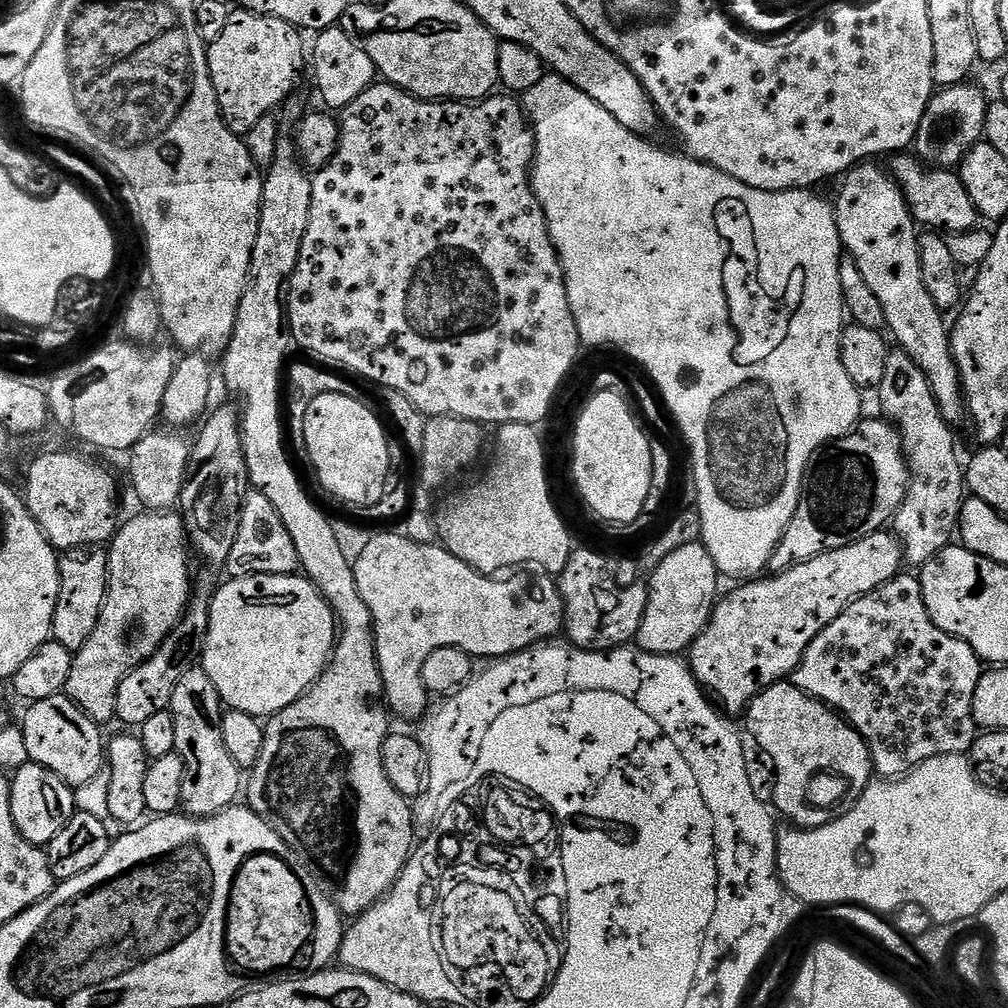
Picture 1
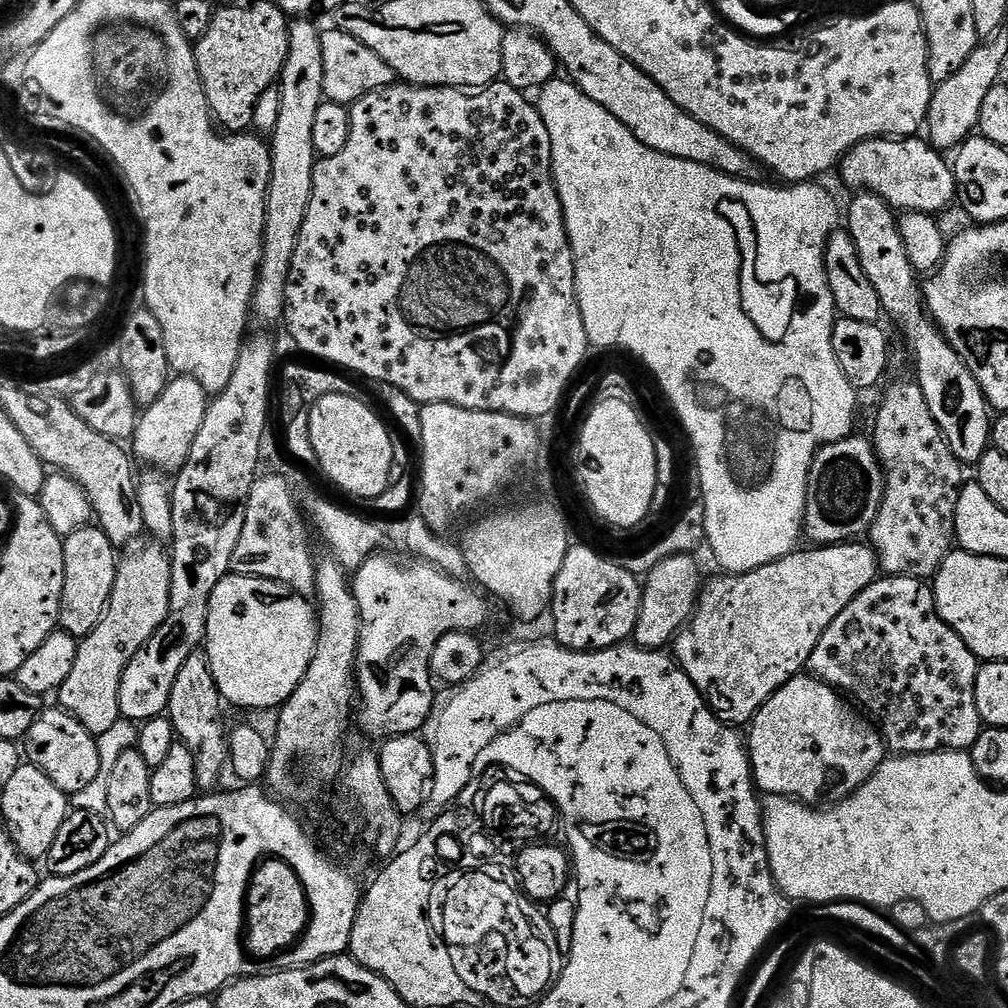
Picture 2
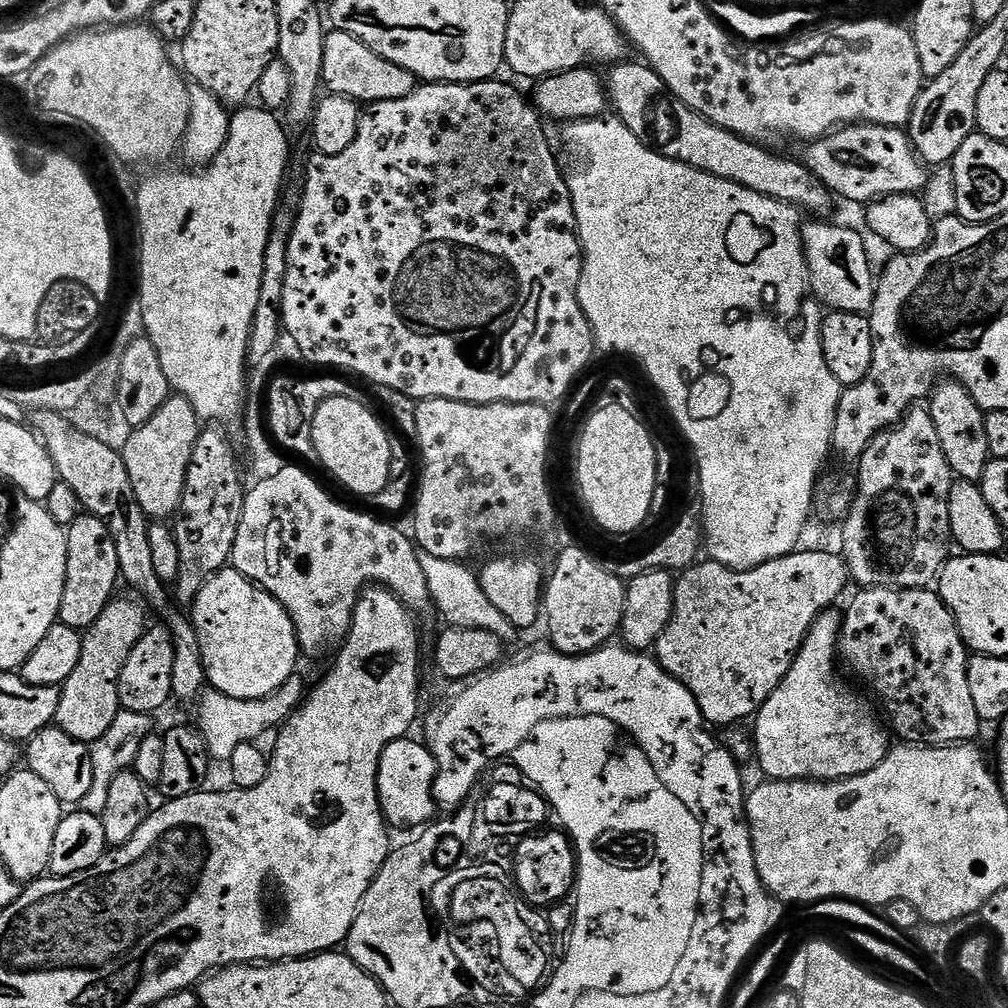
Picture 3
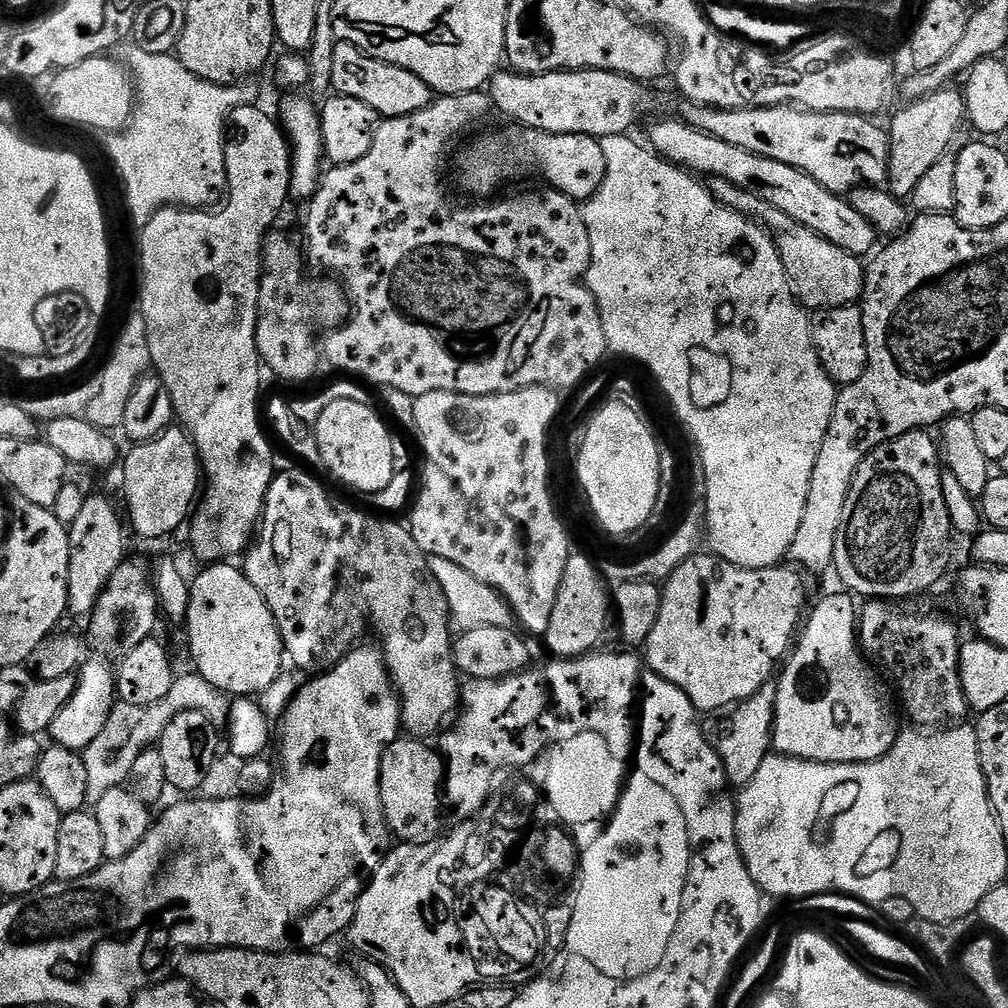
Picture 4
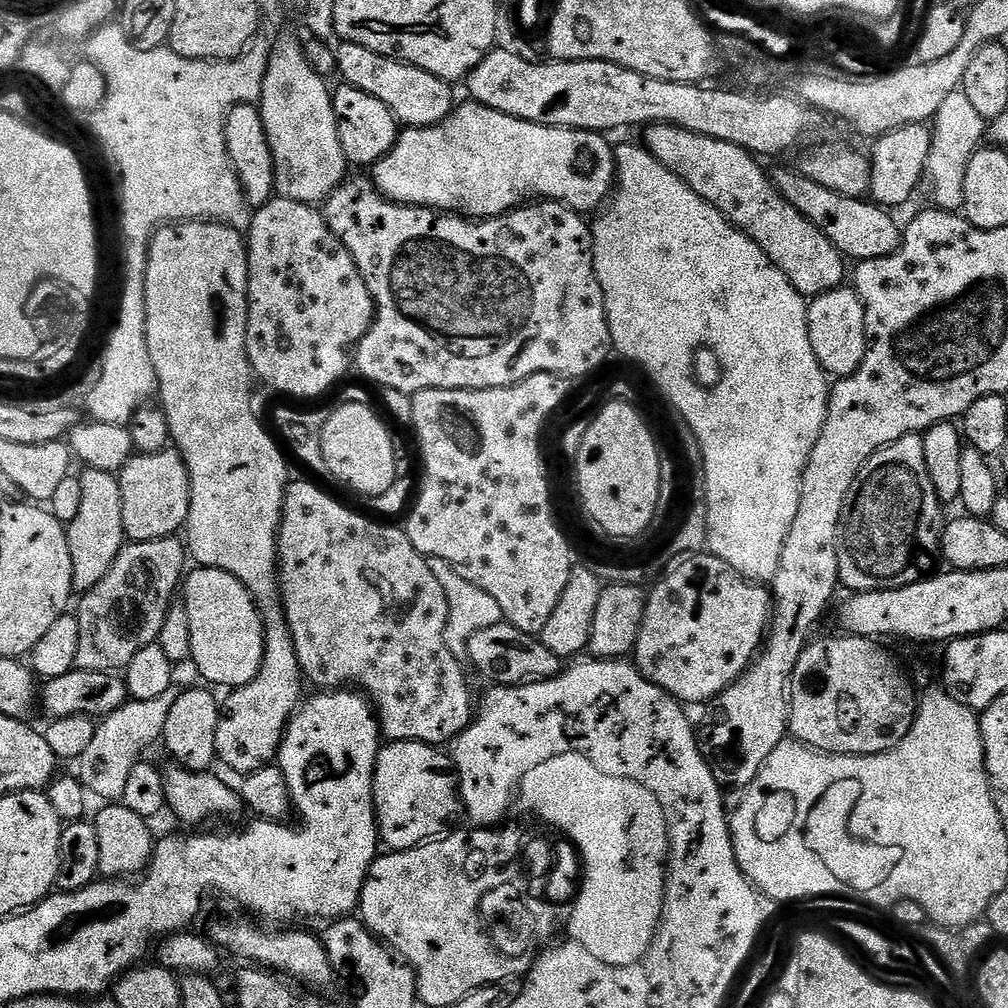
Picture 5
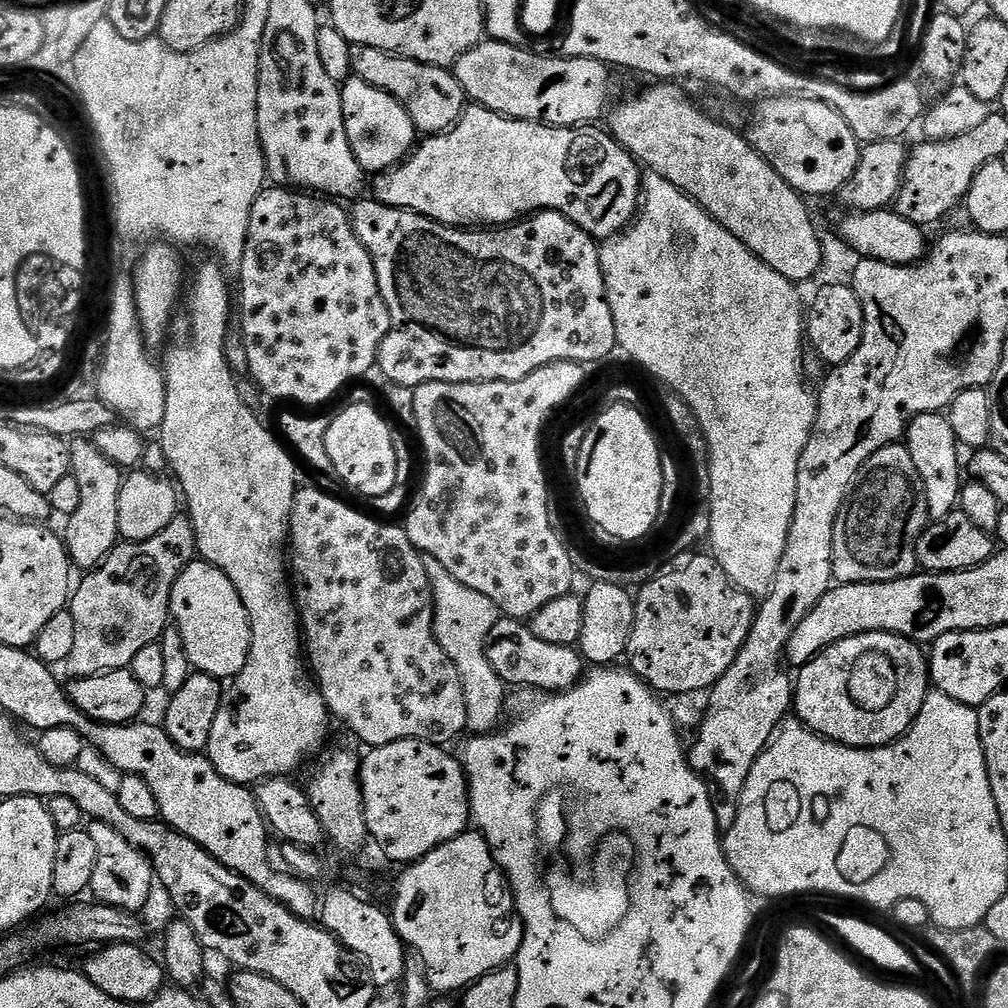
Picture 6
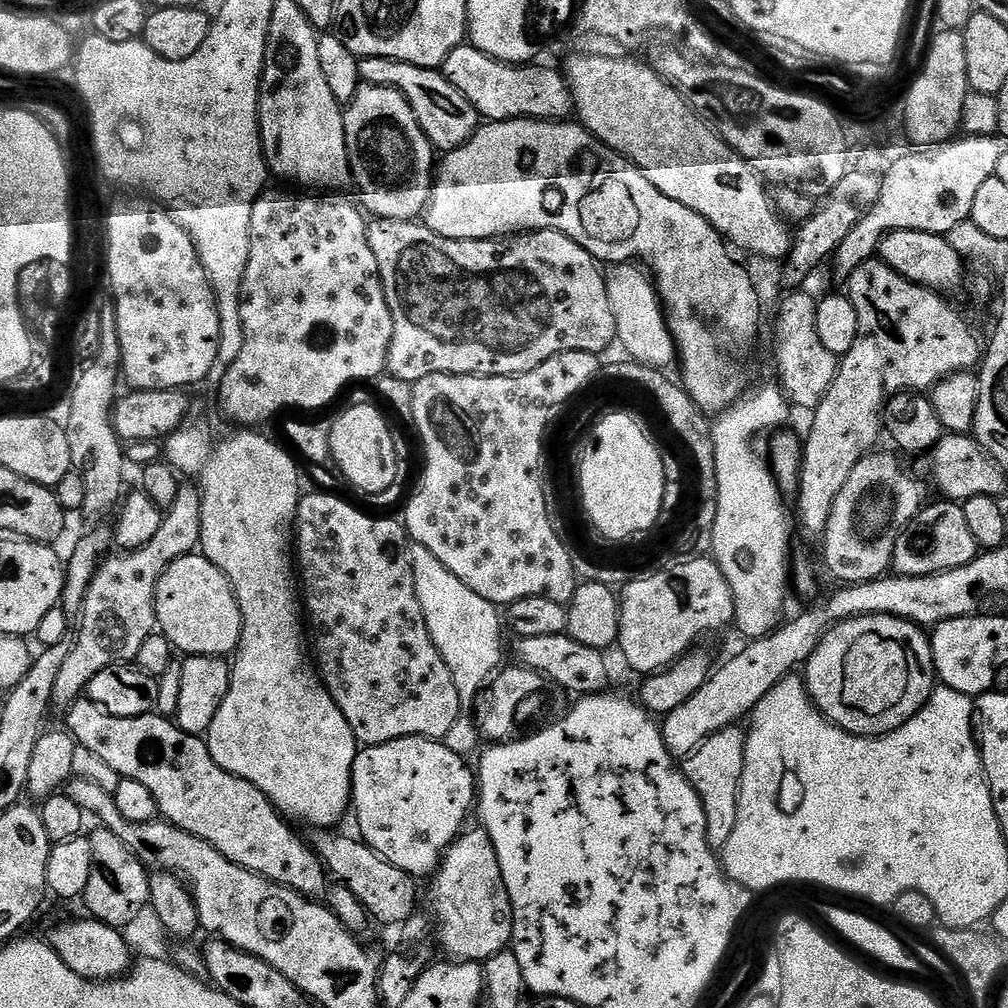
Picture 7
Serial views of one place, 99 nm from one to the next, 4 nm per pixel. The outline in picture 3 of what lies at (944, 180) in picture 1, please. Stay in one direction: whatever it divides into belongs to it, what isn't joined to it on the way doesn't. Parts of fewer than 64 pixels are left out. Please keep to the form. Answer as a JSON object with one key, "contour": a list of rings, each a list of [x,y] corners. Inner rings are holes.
{"contour":[[[850,124],[841,126],[807,145],[808,153],[802,156],[828,188],[829,193],[867,206],[883,196],[923,193],[928,184],[929,169],[916,154],[907,131],[903,127],[887,128],[881,124]]]}

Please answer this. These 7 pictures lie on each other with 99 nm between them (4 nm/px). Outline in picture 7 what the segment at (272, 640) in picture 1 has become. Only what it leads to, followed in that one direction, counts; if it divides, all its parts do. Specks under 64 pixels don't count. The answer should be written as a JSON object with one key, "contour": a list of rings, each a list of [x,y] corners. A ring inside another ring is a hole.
{"contour":[[[203,554],[178,558],[158,580],[156,591],[156,622],[159,635],[170,641],[177,653],[190,656],[228,658],[240,646],[242,614],[234,590]]]}

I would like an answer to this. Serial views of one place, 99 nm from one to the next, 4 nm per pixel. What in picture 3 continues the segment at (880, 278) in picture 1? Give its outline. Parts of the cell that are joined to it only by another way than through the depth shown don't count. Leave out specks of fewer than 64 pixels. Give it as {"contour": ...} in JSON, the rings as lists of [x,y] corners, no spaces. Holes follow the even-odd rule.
{"contour":[[[944,378],[933,388],[930,397],[930,411],[934,418],[934,430],[938,430],[938,442],[942,442],[942,454],[952,468],[953,477],[978,482],[989,462],[986,442],[986,413],[970,398],[964,384]]]}

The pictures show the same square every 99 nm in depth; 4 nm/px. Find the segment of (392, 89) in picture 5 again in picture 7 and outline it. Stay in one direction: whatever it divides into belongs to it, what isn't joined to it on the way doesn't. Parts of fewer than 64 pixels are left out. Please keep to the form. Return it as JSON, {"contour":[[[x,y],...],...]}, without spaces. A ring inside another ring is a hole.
{"contour":[[[370,56],[360,60],[360,79],[370,84],[381,84],[387,88],[397,88],[410,102],[422,130],[428,136],[433,149],[451,150],[459,148],[473,136],[482,117],[462,94],[443,74],[434,68],[423,68],[417,64],[407,64],[401,60],[386,60],[382,56]]]}

